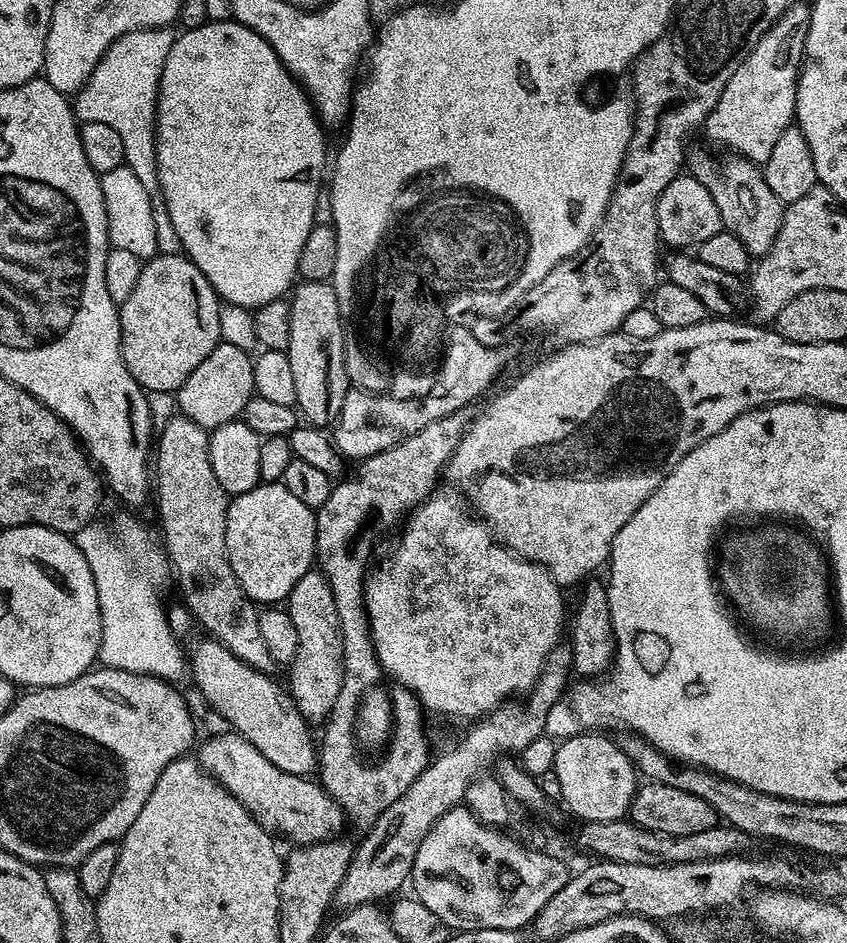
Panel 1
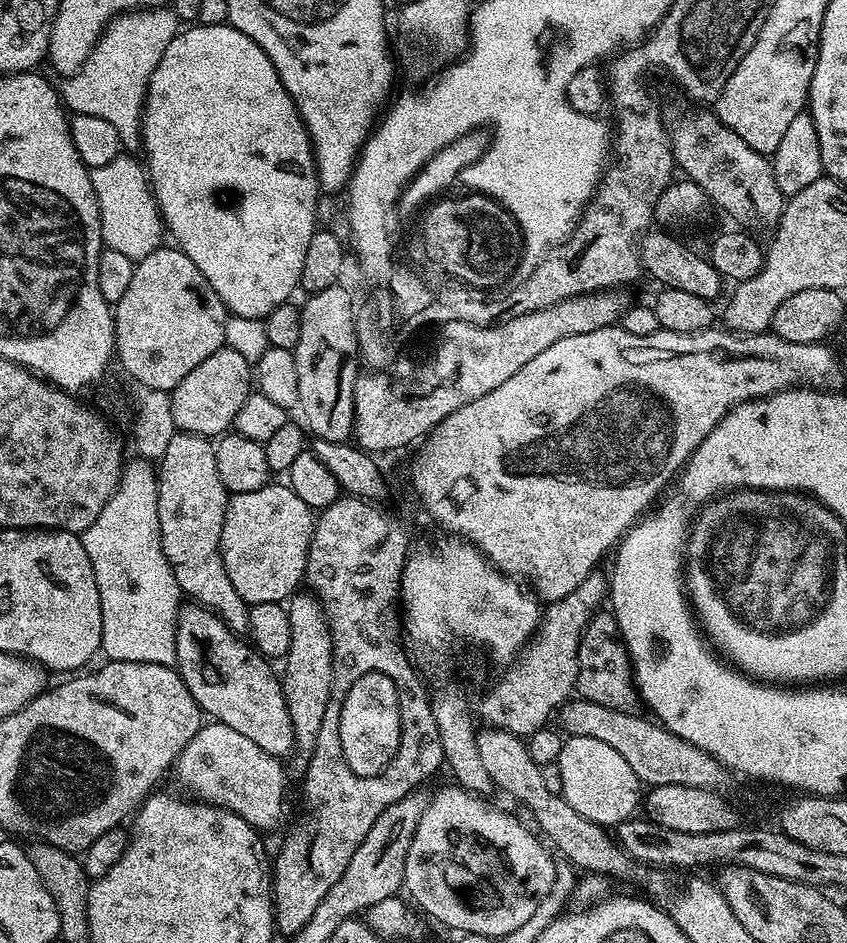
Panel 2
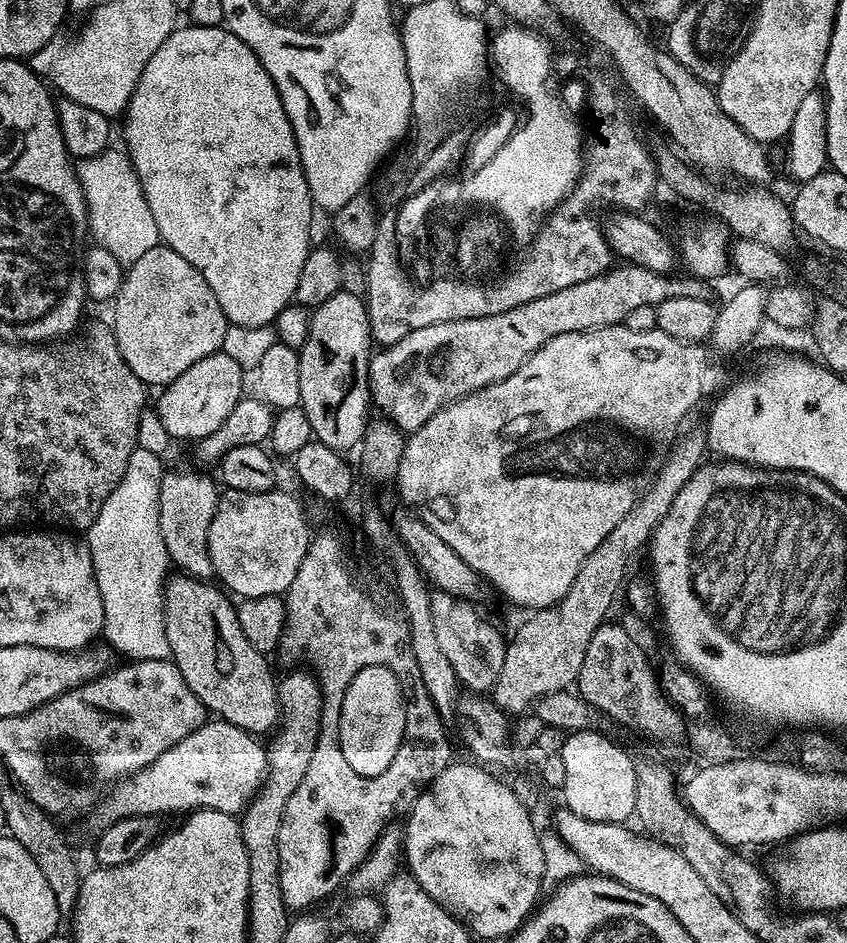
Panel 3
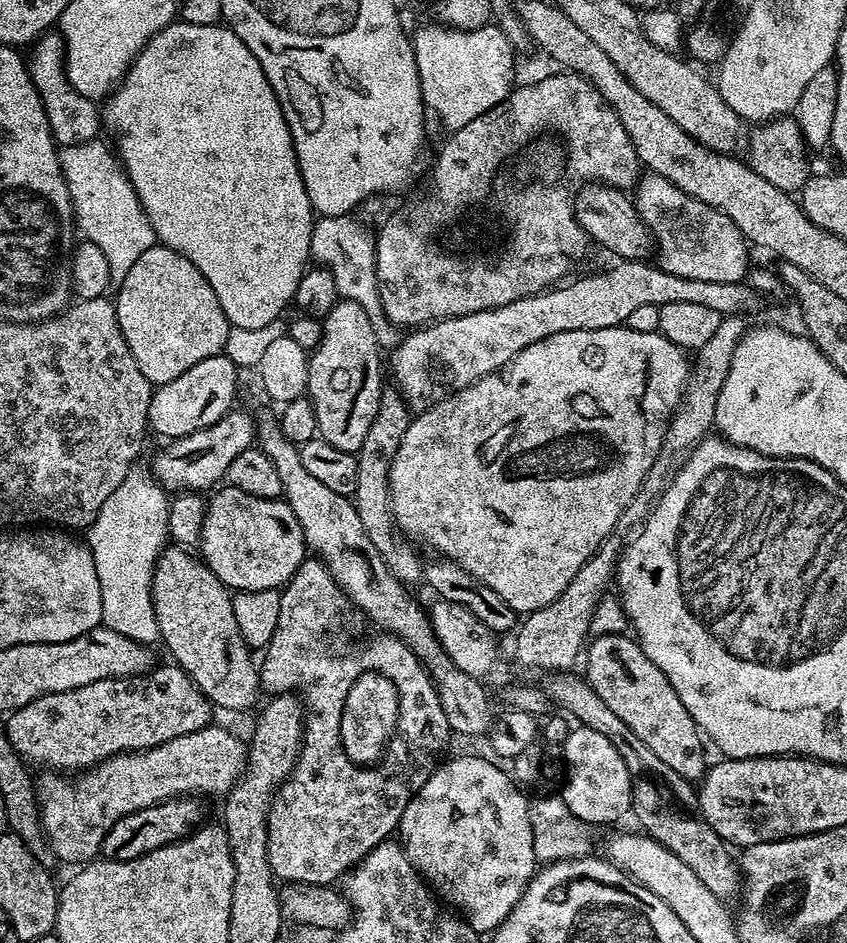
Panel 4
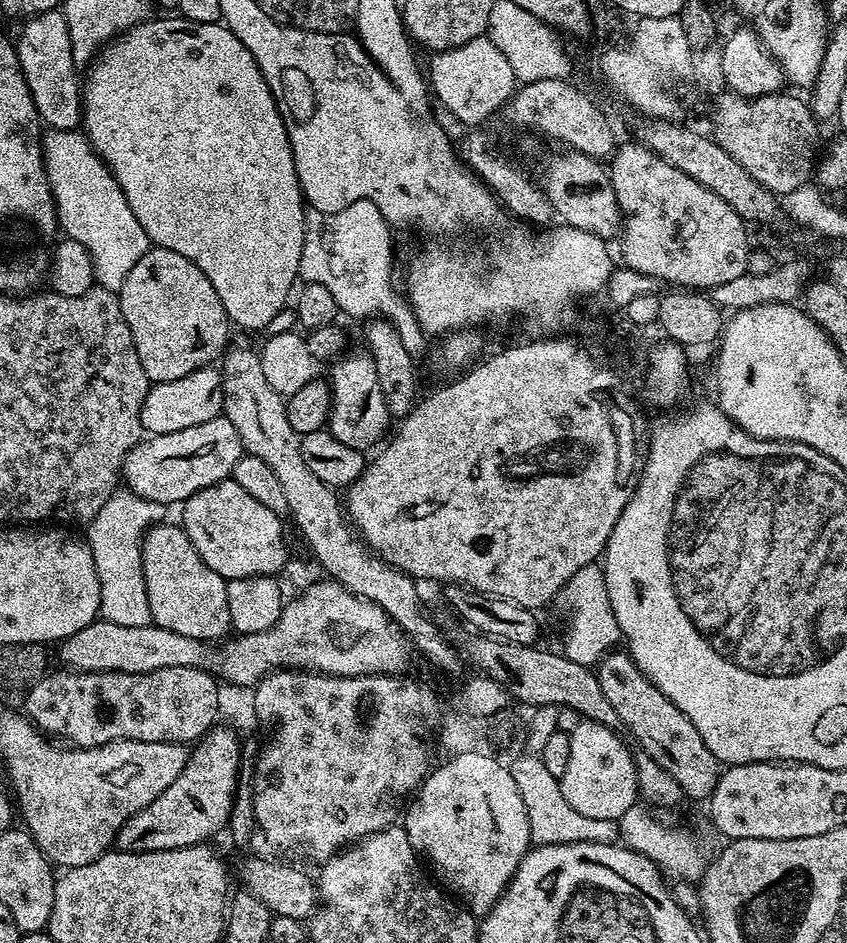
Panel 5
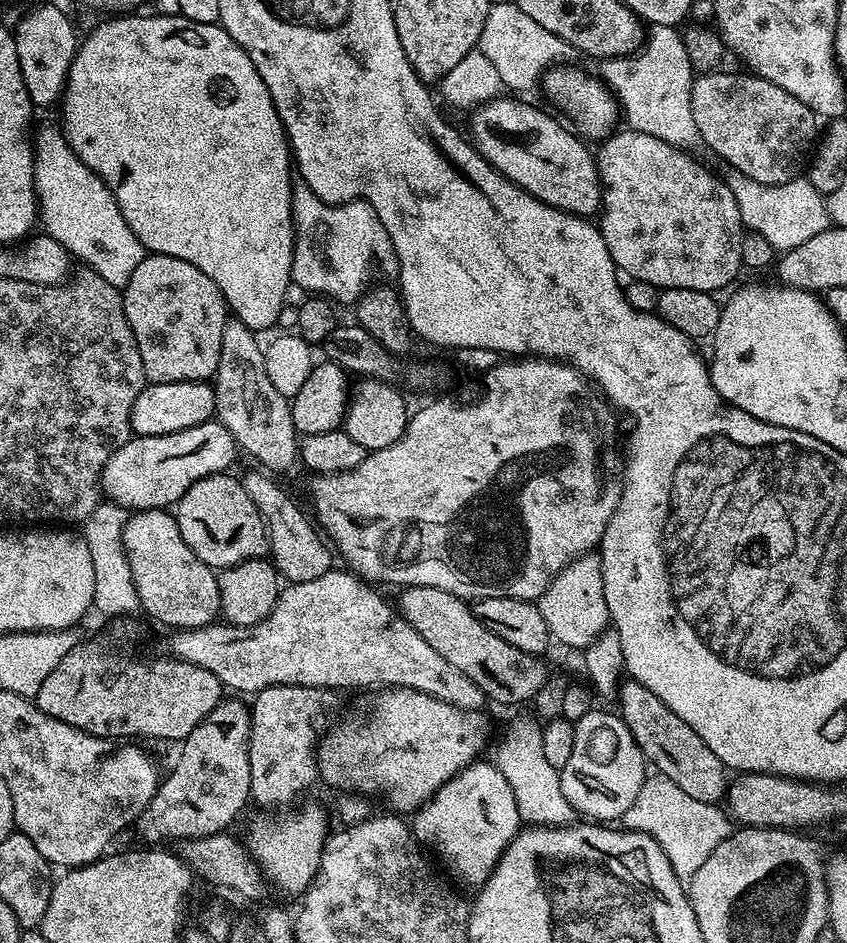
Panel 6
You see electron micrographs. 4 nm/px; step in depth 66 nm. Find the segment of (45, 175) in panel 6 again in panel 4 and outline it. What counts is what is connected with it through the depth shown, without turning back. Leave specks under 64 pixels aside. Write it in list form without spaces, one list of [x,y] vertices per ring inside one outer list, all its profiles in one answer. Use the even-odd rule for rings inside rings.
[[[97,138],[61,147],[60,169],[70,190],[72,214],[79,235],[94,242],[94,246],[106,254],[112,284],[118,286],[126,274],[130,274],[134,262],[138,262],[146,250],[157,247],[158,241],[119,155],[111,147],[108,149],[102,140]]]

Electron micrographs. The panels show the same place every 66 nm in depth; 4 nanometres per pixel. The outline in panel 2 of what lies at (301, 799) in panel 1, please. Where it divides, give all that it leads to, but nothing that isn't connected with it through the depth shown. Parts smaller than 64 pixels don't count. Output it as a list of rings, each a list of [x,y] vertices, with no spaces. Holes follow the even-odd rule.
[[[215,722],[205,723],[186,742],[174,765],[180,784],[197,801],[225,808],[257,830],[276,828],[288,812],[288,780],[277,757],[266,754],[262,746],[250,742],[238,730]]]

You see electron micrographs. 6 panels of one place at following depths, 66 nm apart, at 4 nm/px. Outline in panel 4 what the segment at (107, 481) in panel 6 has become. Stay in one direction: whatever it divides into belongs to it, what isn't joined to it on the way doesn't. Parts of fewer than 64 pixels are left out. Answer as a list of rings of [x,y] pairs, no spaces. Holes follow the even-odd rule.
[[[233,410],[218,422],[206,426],[202,430],[194,430],[194,434],[175,437],[150,463],[150,471],[156,481],[169,493],[186,492],[203,493],[203,488],[211,489],[219,485],[227,477],[230,462],[242,454],[242,450],[253,447],[258,436],[258,428],[244,412]]]

